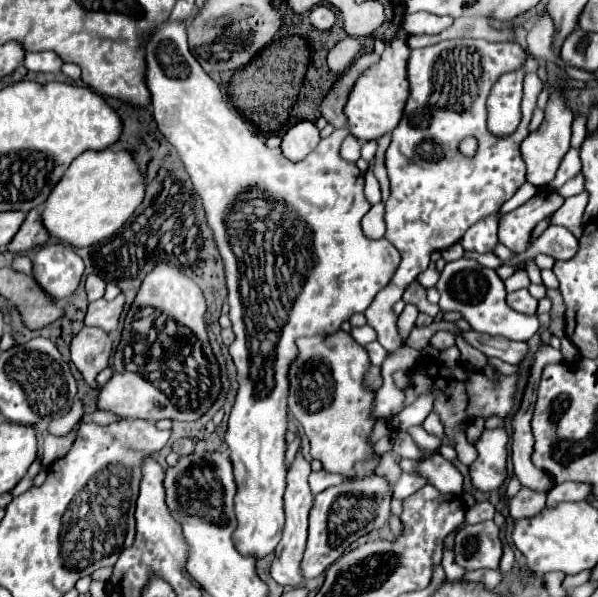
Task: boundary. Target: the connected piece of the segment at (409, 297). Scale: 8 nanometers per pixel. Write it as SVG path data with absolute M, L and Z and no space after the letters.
M414 281L414 283L410 283L410 285L406 287L406 291L402 293L402 299L404 299L404 303L416 305L420 313L426 313L426 315L430 315L430 317L434 317L434 315L440 311L438 305L432 305L432 303L426 299L426 289L424 289L418 281Z

